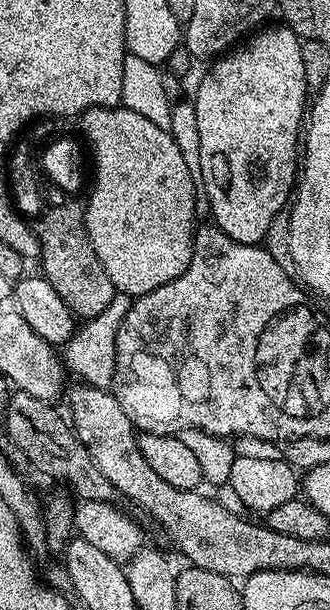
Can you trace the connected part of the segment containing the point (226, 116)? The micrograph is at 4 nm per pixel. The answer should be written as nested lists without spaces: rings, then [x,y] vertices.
[[[267,26],[251,34],[241,45],[223,54],[192,96],[200,132],[200,169],[210,202],[210,215],[215,226],[240,244],[259,244],[272,221],[281,214],[284,200],[290,198],[294,187],[294,133],[304,127],[304,112],[308,107],[303,40],[291,27],[277,26]]]

